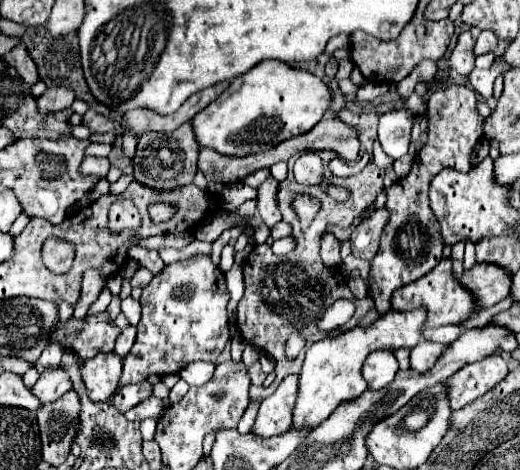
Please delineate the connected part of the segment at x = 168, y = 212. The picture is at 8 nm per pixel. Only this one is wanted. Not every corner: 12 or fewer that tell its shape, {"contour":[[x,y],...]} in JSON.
{"contour":[[166,202],[148,206],[148,214],[154,224],[174,218],[178,208]]}

